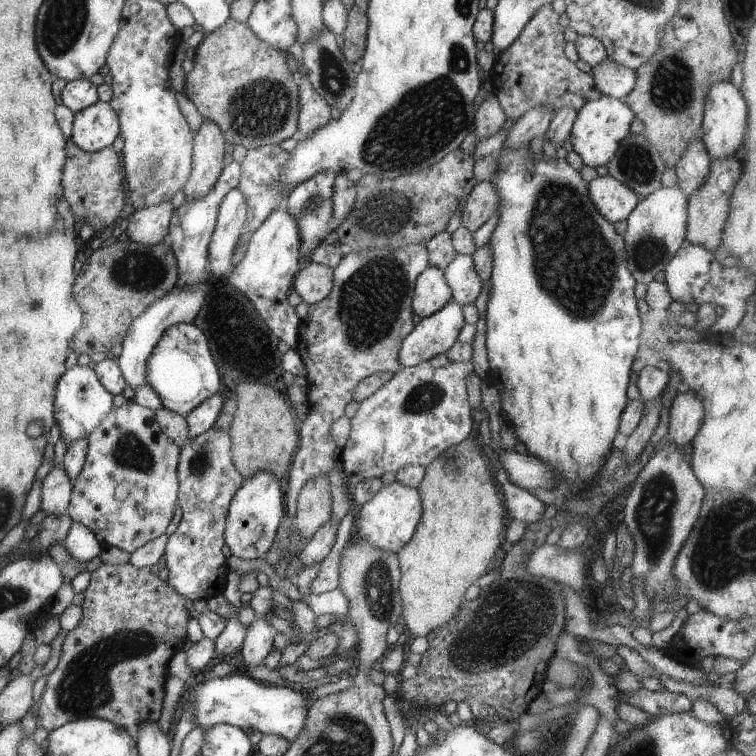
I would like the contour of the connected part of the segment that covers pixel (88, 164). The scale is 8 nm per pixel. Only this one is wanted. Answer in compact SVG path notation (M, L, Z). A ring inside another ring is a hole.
M69 138L65 146L65 164L61 170L61 186L63 198L71 206L73 218L77 222L89 224L99 232L102 228L112 224L119 216L125 204L123 192L123 176L121 176L121 163L119 154L113 150L111 144L95 152L79 150Z

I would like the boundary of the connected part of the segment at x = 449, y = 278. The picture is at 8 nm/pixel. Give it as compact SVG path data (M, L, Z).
M456 254L444 268L444 279L451 289L451 300L461 306L473 304L483 286L470 255Z

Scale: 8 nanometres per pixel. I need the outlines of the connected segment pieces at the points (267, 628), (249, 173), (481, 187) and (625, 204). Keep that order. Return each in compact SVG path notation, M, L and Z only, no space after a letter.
M257 617L257 620L253 620L247 626L247 632L239 650L241 660L247 669L263 665L263 659L271 650L275 634L277 631L273 626L261 620L261 617Z
M261 145L257 148L248 149L245 158L240 164L240 179L237 183L237 190L243 194L247 204L245 221L252 230L255 230L275 208L281 206L285 196L277 188L273 188L273 182L277 174L281 172L281 166L287 162L289 154L281 150L280 145Z
M477 181L459 208L460 224L472 233L496 212L498 206L499 192L493 182Z
M609 174L589 181L587 194L595 204L597 212L610 223L625 219L640 199L634 190Z

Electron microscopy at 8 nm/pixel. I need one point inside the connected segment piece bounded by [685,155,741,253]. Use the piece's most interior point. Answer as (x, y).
(706, 208)

